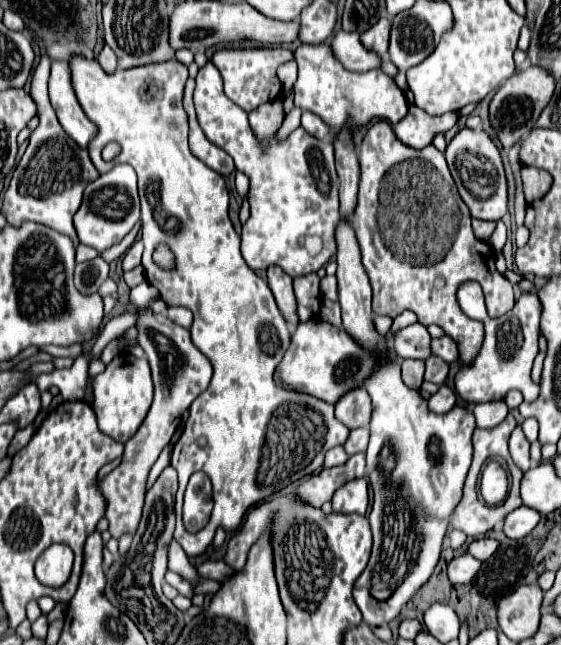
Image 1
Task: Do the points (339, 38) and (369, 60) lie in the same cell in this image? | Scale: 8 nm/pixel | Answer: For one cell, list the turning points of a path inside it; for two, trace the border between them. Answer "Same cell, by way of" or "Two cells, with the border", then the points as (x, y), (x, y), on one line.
Same cell, by way of (354, 53)

